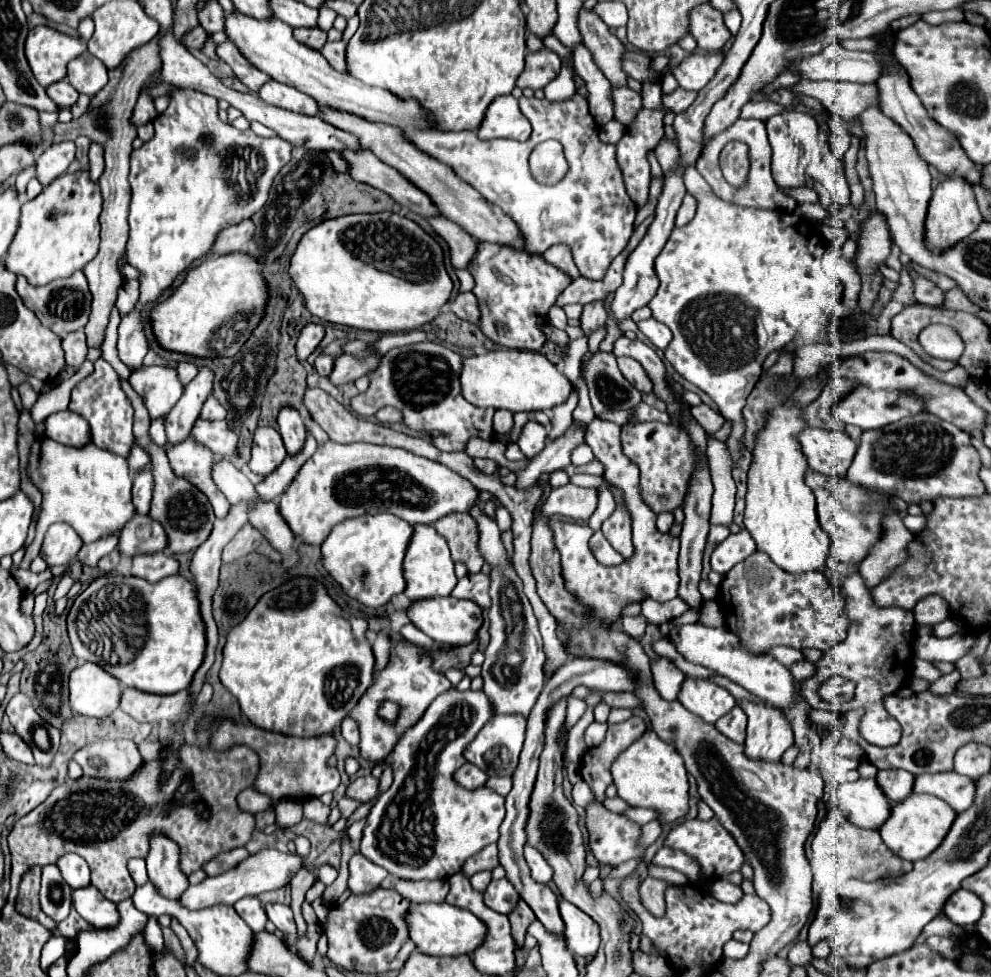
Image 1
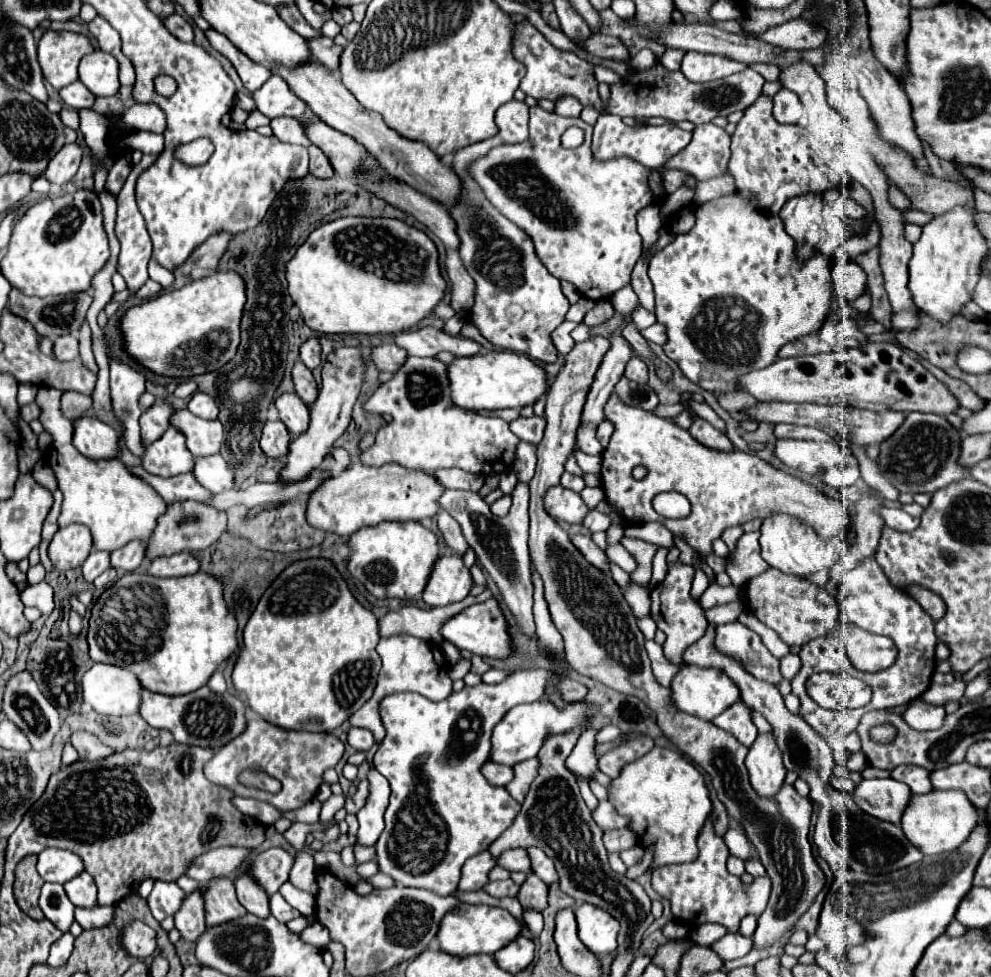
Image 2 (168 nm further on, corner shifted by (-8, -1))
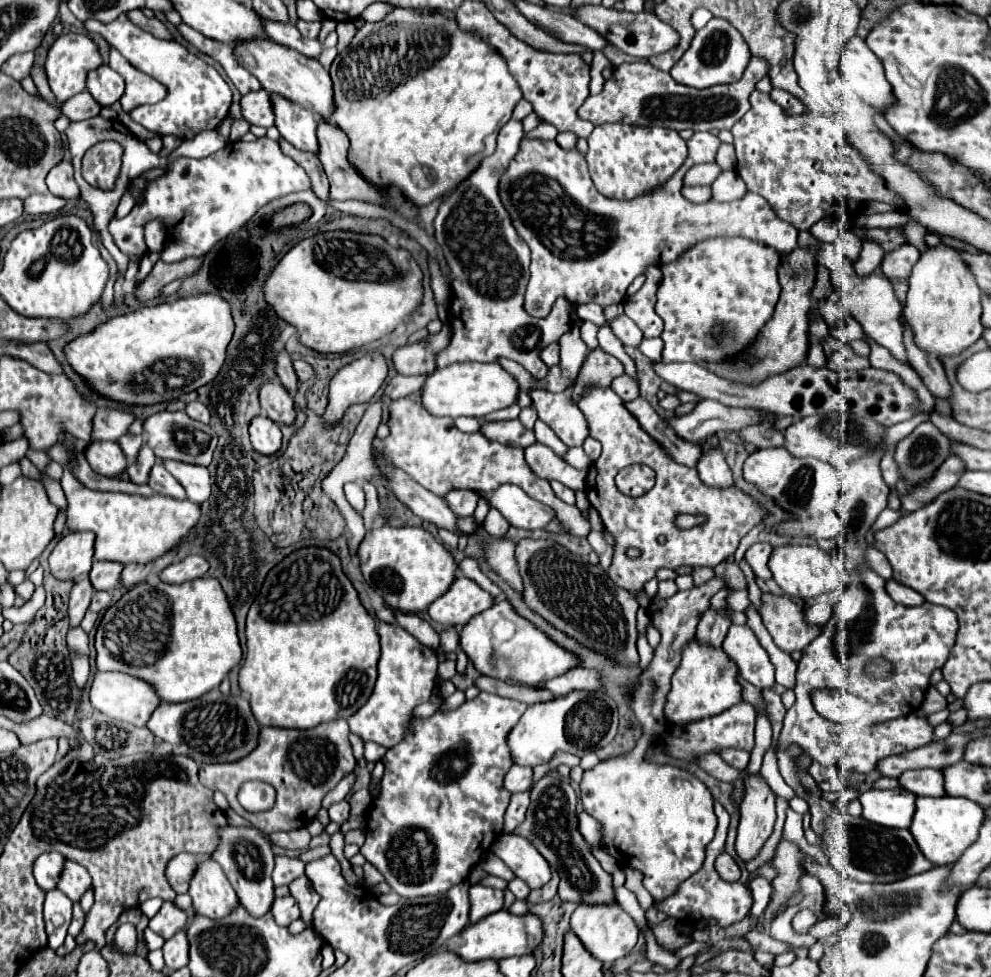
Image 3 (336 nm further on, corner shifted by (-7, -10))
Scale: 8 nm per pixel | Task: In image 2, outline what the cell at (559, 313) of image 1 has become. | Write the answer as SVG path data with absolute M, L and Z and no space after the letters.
M580 298L576 304L570 306L568 314L566 314L566 320L572 320L572 322L582 322L582 318L586 316L586 312L594 306L594 302L590 298Z

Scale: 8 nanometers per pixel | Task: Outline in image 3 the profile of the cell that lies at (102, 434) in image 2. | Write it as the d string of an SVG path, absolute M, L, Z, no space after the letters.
M89 443L87 459L91 469L103 477L121 477L127 469L127 459L117 443Z

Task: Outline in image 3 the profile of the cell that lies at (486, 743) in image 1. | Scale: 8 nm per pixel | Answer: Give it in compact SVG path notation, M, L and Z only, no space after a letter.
M569 691L563 697L529 705L517 727L509 733L513 763L535 767L549 763L557 751L583 757L587 751L609 745L617 735L619 711L615 701L603 691Z

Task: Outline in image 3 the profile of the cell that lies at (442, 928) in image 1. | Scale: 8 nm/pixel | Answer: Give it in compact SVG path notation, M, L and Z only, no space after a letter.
M505 909L487 915L475 925L467 925L467 929L461 933L463 945L457 949L457 955L463 957L465 961L481 961L481 959L505 959L513 957L513 953L533 953L537 945L543 941L543 921L535 913L527 915L513 915Z

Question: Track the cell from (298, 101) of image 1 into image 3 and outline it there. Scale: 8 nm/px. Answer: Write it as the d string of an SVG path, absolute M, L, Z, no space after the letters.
M265 89L247 93L239 101L243 117L251 125L261 125L261 127L273 127L273 111L269 103L269 93Z

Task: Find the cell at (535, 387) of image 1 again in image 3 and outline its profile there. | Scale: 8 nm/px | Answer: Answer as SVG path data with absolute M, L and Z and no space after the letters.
M455 363L443 369L435 369L421 387L423 407L437 417L477 417L505 409L517 401L519 385L499 363Z

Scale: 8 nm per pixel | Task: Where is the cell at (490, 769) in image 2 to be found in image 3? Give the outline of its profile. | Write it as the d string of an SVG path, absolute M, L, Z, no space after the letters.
M513 765L509 769L509 773L505 775L505 787L511 793L521 793L521 791L529 791L533 785L533 769L531 767L521 767L521 765Z

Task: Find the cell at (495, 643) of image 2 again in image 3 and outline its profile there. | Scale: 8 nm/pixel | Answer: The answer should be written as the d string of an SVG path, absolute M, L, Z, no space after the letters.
M509 601L495 603L489 611L473 617L461 631L461 647L481 675L495 677L511 685L543 687L549 679L579 667L577 655L551 641L541 629L521 617Z

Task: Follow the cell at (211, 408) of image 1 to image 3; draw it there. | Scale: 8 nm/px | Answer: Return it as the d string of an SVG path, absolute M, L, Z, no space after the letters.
M199 401L187 403L185 411L187 411L187 415L189 415L191 419L201 421L201 423L209 423L209 417L211 417L211 415L209 415L209 409L207 409L203 403L199 403Z

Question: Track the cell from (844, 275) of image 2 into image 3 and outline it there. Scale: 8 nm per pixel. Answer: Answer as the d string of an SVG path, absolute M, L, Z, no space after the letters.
M865 237L863 251L861 251L861 255L859 255L859 259L855 261L855 265L853 265L853 267L855 267L855 271L857 271L859 275L865 275L865 271L873 273L873 271L875 271L875 267L879 267L879 265L881 265L883 257L885 257L883 247L881 247L879 243L875 243L871 237Z

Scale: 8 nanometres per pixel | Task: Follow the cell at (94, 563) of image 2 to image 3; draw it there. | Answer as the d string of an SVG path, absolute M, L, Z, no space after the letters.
M87 577L73 585L71 599L69 599L69 609L67 609L69 627L79 627L81 625L81 621L85 617L85 611L89 607L89 601L91 601L91 593L93 593L93 587L91 587Z

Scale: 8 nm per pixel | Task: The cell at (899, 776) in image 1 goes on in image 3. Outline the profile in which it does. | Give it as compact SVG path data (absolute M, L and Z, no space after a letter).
M937 769L905 771L905 775L899 777L899 783L903 789L913 791L919 797L941 797L941 795L945 795L943 771L937 771Z

